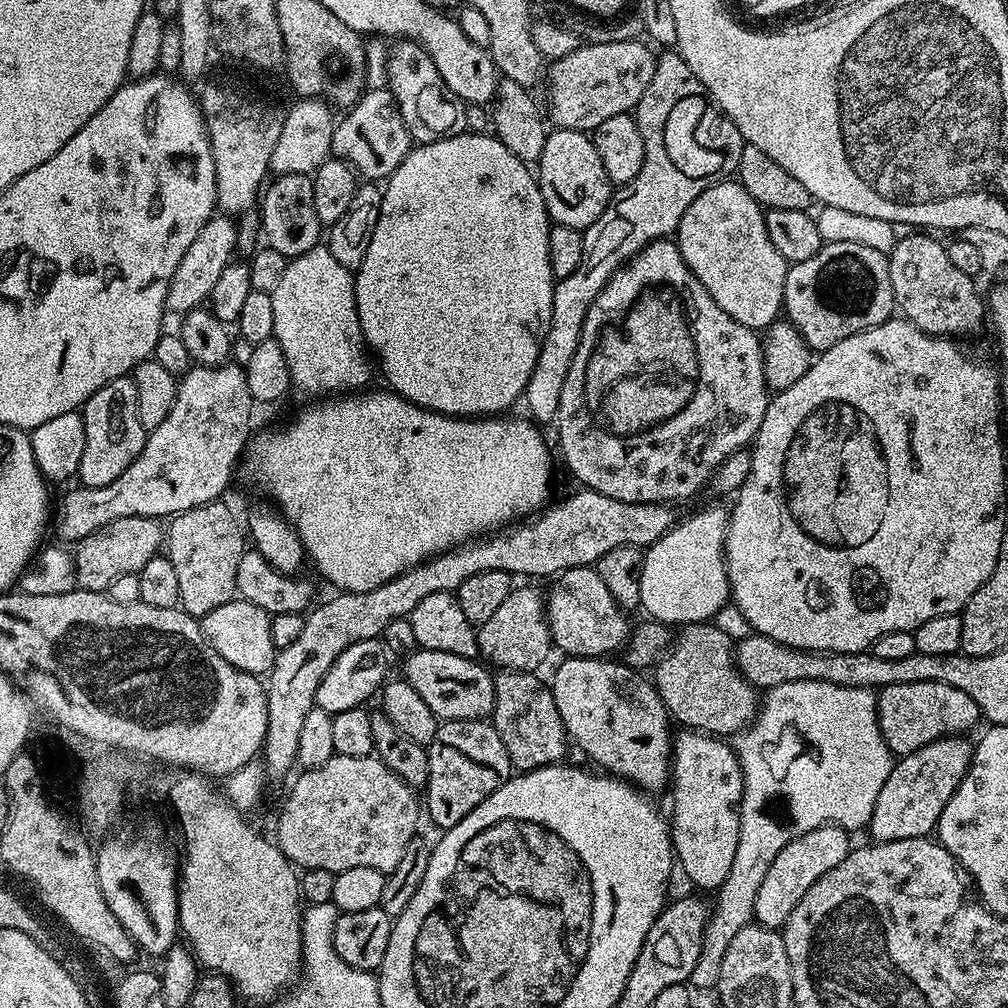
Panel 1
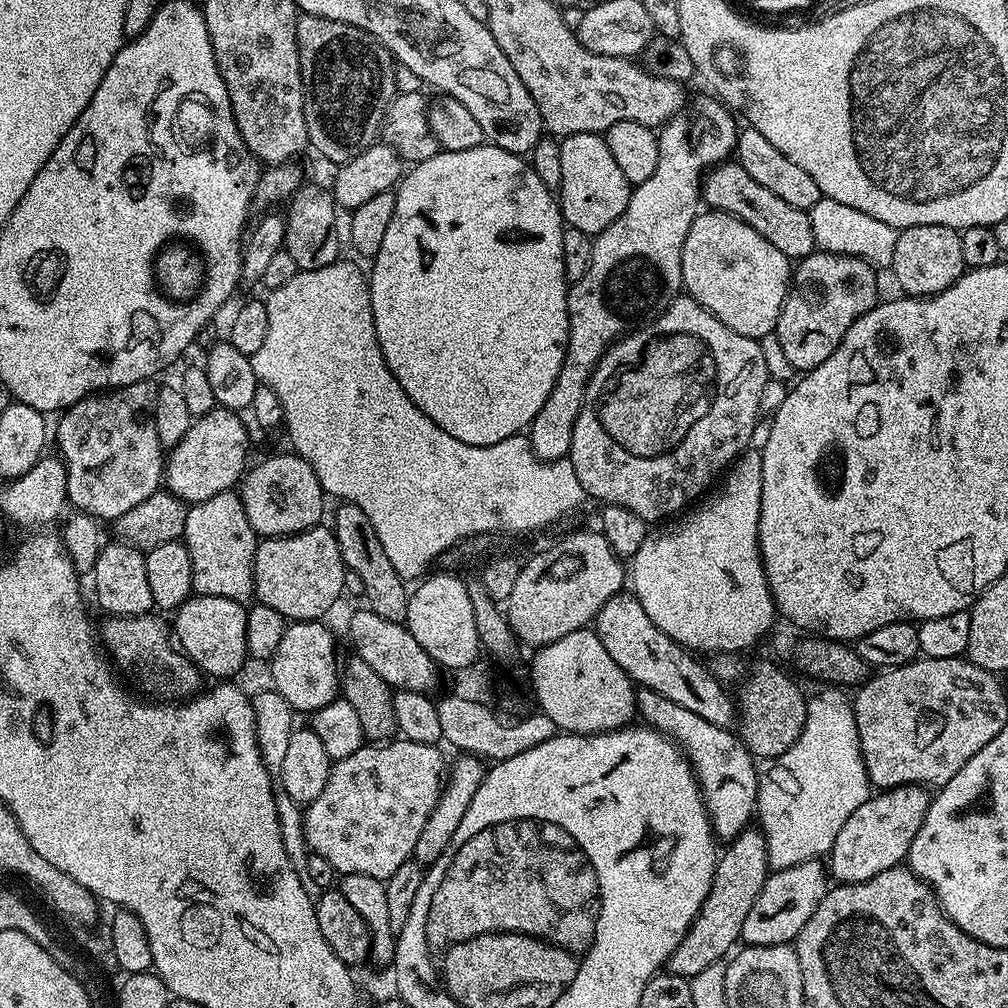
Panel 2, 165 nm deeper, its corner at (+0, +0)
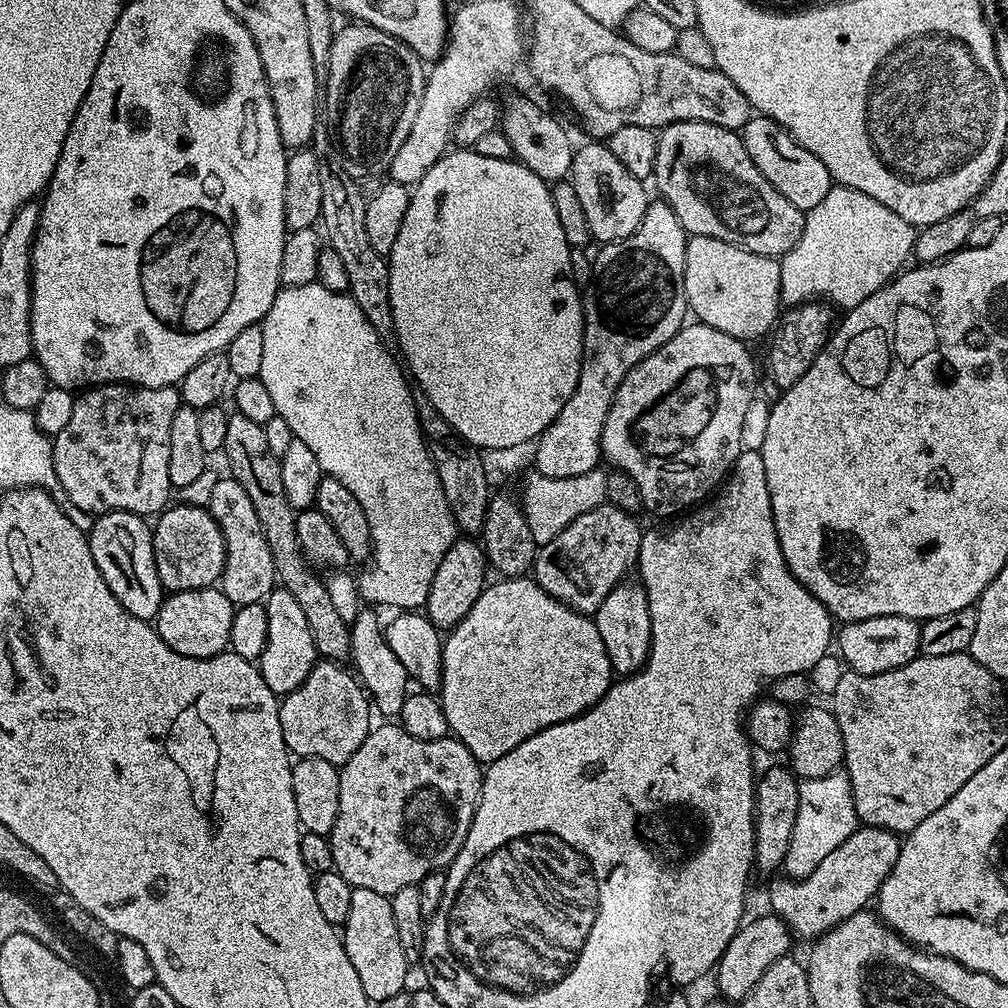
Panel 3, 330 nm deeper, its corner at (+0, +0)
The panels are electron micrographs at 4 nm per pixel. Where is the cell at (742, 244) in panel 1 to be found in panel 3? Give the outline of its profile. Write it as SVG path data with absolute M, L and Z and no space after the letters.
M713 236L689 239L684 255L684 289L689 313L699 323L722 330L735 340L753 342L759 336L767 337L782 312L779 263L773 257L754 254Z

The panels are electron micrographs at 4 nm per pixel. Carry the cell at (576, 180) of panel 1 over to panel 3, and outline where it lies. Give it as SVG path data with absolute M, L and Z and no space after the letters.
M588 142L572 153L572 170L570 179L574 186L574 194L586 213L586 222L592 231L592 240L601 244L612 244L616 240L630 238L640 229L642 218L646 214L650 197L644 187L645 181L634 178L618 158L609 150L607 143Z

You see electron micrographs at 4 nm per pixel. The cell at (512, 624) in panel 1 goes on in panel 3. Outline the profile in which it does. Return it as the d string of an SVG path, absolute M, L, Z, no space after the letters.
M607 502L582 514L582 518L574 518L574 522L570 522L570 526L566 526L566 530L558 534L558 538L539 545L534 565L536 585L573 612L594 614L598 606L602 606L602 598L606 598L606 594L610 594L610 590L614 590L614 586L629 575L628 567L631 564L633 567L639 561L642 527L640 528L636 518L633 513L625 512Z

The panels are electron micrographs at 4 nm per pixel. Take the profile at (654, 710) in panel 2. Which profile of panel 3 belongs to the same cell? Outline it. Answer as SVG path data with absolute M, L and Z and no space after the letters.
M639 578L620 580L594 613L598 634L602 634L602 646L610 658L610 666L617 677L627 678L640 671L648 661L652 649L652 623L650 622L650 602L648 591Z

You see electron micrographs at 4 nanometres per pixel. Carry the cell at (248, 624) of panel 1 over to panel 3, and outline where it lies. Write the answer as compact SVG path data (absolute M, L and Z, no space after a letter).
M216 586L174 592L165 595L154 618L154 627L170 650L178 650L186 658L210 658L228 648L233 611L230 598Z

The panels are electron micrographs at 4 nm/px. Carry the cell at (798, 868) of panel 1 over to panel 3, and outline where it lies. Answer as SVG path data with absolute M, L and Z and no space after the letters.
M775 914L760 916L757 920L749 919L741 923L740 928L730 938L722 958L716 963L714 977L716 976L716 988L721 997L729 1002L745 1000L766 970L774 962L778 962L784 956L789 955L788 948L794 941L793 933L789 932L787 924Z

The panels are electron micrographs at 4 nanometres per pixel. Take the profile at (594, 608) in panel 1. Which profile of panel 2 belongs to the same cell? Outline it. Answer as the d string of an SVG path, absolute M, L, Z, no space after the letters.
M621 594L610 598L596 616L594 631L602 646L606 646L606 654L622 666L633 685L654 690L654 694L662 694L662 698L670 698L670 702L678 702L678 706L694 710L698 718L706 718L706 722L714 722L714 726L731 729L737 723L738 704L733 693L731 696L728 693L731 691L713 678L689 649L658 630L635 595Z

